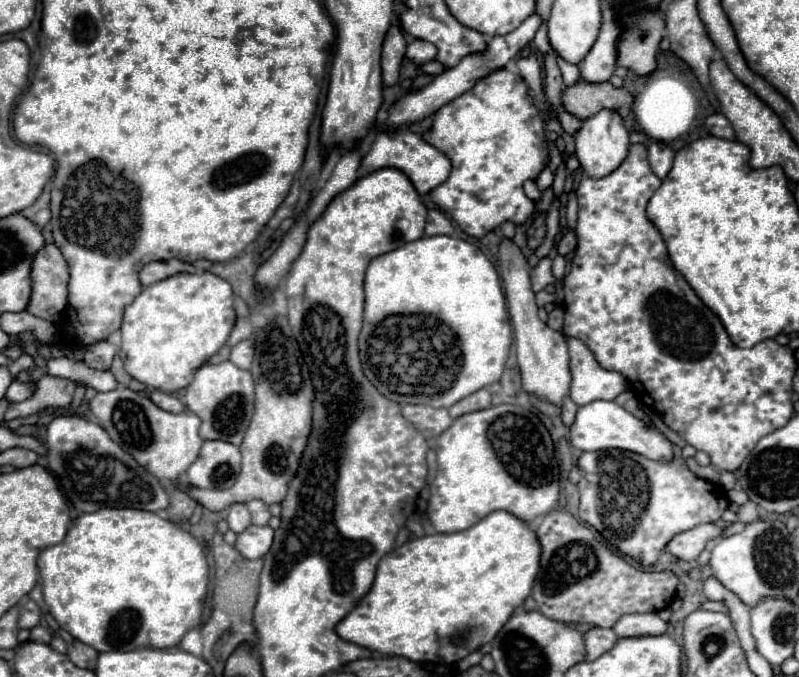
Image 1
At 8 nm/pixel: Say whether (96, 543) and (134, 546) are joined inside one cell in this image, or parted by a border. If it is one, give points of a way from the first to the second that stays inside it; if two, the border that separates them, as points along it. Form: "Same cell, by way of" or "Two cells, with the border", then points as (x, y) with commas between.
Same cell, by way of (129, 545)

